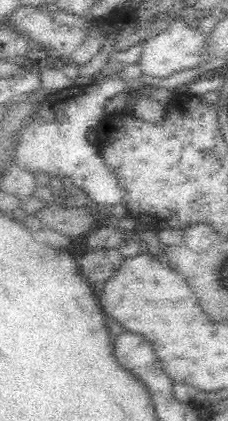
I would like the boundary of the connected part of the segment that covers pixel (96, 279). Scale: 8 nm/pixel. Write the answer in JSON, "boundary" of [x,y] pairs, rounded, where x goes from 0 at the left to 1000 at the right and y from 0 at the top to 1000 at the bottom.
{"boundary":[[[522,587],[469,591],[346,591],[355,639],[364,653],[382,658],[390,672],[417,679],[425,689],[452,694],[461,684],[434,675],[469,675],[469,665],[504,651],[531,646],[539,625],[557,618]]]}

